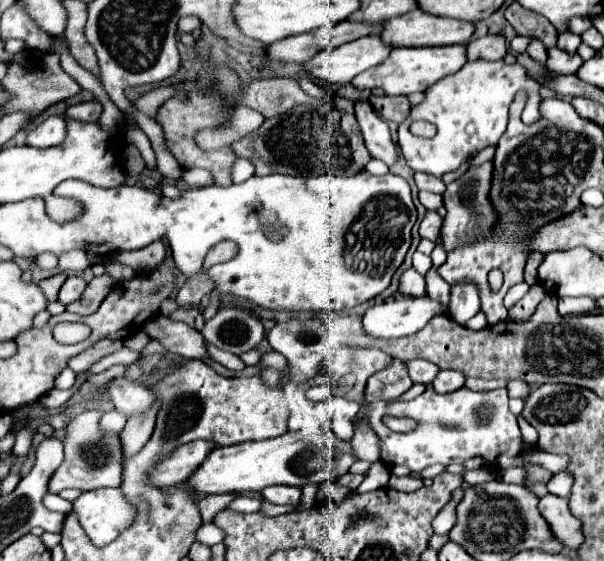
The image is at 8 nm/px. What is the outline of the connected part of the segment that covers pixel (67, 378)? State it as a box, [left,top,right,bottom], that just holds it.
[55,367,76,390]

